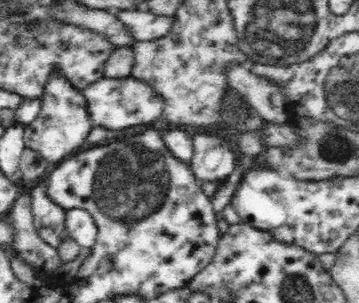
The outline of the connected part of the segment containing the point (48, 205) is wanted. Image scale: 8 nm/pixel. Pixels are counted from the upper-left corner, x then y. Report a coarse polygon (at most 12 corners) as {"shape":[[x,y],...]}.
{"shape":[[31,190],[31,213],[40,238],[58,248],[68,237],[65,210]]}

